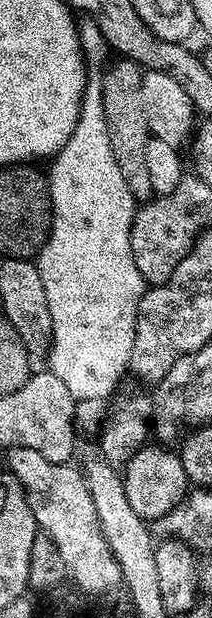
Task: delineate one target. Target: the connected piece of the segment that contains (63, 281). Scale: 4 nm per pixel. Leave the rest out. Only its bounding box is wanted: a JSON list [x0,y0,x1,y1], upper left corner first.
[35,68,147,402]

